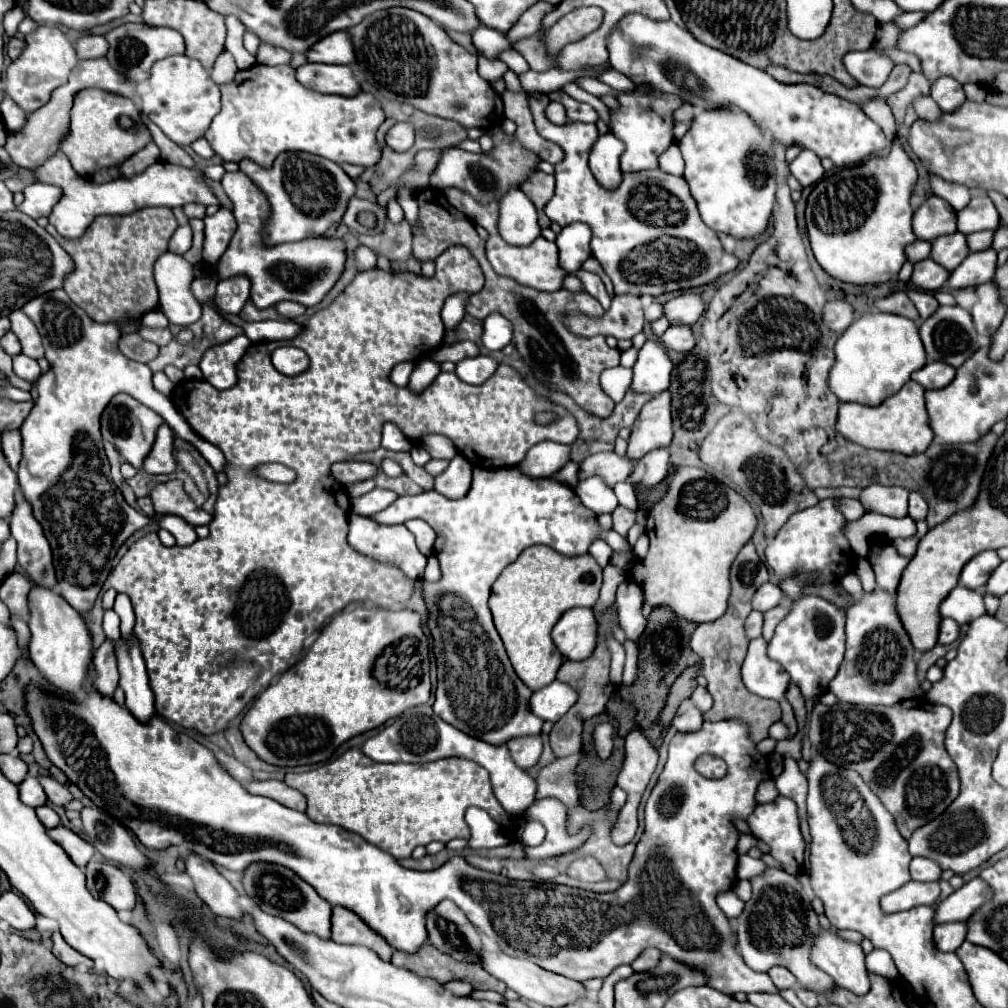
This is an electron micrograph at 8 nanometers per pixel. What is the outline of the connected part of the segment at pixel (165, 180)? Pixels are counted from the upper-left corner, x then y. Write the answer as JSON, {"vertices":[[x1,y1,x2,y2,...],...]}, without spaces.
{"vertices":[[62,152,48,158,48,162,44,162,34,172,36,172,40,182,54,184,54,186,60,186,64,190,62,200,52,208,48,220,66,238,82,236,84,230,88,228,88,224,100,214,130,214,134,210,146,208,146,206,176,208,176,206,184,206,188,202,198,202,204,206,210,206,210,204,218,206,220,204,214,190,206,184,200,170,176,166,176,164,170,164,164,160,148,166,142,174,136,174,128,180,116,178,116,180,106,182,106,184,94,184,94,182,88,182,88,178,78,176,74,172,74,168,70,166,66,154,62,154]]}

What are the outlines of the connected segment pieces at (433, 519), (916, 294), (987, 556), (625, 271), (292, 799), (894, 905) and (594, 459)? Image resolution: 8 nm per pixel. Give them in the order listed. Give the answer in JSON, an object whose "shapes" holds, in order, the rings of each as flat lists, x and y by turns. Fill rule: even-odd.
{"shapes":[[[474,468,474,478,472,478,472,486,468,490,468,494,460,500,448,500,446,496,438,494,436,490,430,490,430,492,422,492,418,496,402,496,398,498,392,506,388,506,386,510,382,510,382,514,398,514,400,518,400,512,406,514,404,520,410,520,410,518,420,518,424,522,428,522,432,526,432,530,436,532,436,542,434,542,434,556,440,560,440,570,442,570,442,578,438,582,428,582,428,580,422,580,422,598,426,602,426,608,428,608,428,628,430,628,430,634,432,634,432,640,434,640,434,658,436,658,436,672,438,672,438,688,436,688,436,702,434,702,434,712,444,720,448,722,450,726,462,730,464,734,470,734,474,738,482,738,484,742,490,742,490,744,506,744,510,738,520,738,520,736,526,736,526,734,540,734,542,730,542,724,544,720,536,718,532,712,530,712,530,694,532,690,526,688,522,684,522,680,516,676,516,672,512,670,510,666,510,660,506,656,506,650,502,646,502,640,492,624,492,614,490,614,490,608,488,608,488,596,490,596,490,588,494,584,494,580,500,576,500,572,518,558,518,554,528,548,528,546,534,546,534,544,544,544,544,546,550,546,554,548,558,554,562,556,582,556,588,552,588,546,594,538,603,538,614,552,624,552,630,548,630,544,622,538,613,528,609,530,603,530,598,526,596,522,596,514,590,512,588,508,582,506,580,498,576,496,576,492,560,482,554,482,550,478,538,478,538,480,532,480,524,474,520,474,516,468,494,468,494,470,484,470,484,468]],[[908,290,908,296,910,296,910,300,914,302,916,310,920,312,920,318,922,318,922,320,930,318,930,314,934,314,934,310,938,310,938,306,940,306,940,304,936,302,936,298,934,298,932,292]],[[986,550,980,552,978,556,974,556,970,562,966,562,966,566,962,568,960,574,960,582,962,586,970,588,970,590,982,590,982,586,986,584,990,572,1000,564,1000,558,996,556,994,550]],[[530,94,530,108,538,134,546,140,556,142,566,154,566,158,556,166,556,194,546,204,544,212,552,222,560,224,562,228,574,222,584,222,590,226,592,256,610,276,616,294,660,296,666,292,698,288,738,268,738,258,728,254,722,248,716,232,702,222,698,206,694,206,694,198,690,198,690,188,686,186,684,178,666,174,662,170,652,170,652,174,623,173,622,184,616,190,608,192,596,184,588,168,588,154,598,138,596,124,552,124,544,116,544,94],[644,184,652,184,652,196,648,194,648,186,644,188,644,192,638,192,638,188,642,188],[666,238,668,254,664,246],[624,280,630,284,652,284,656,290,624,290]],[[266,780,266,782,250,782,248,788,246,788,250,794,258,794,258,796,268,796,276,802,280,802,282,806,286,808,292,808,292,810,298,810,298,812,304,812,306,810,306,798,304,794,300,794,298,790,286,786,284,782,278,782,278,780]],[[906,882,902,888,894,890,892,894,884,896,880,906,886,914,890,912,900,912,900,910,910,910,920,904,936,904,940,896,940,886,938,882]],[[614,452,606,454,592,454,580,462,578,480,590,478,590,476,602,476,602,480,614,488,616,482,624,482,634,468,634,462,630,462,626,456,616,456]]]}

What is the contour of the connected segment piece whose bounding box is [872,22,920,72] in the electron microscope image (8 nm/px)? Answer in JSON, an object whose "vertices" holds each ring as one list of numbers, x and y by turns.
{"vertices":[[892,22,883,23,878,26,878,32,876,32,876,40,874,40,874,50,882,50,894,64,908,64,914,72,920,72,920,62,914,54,908,54,908,52,902,52,897,48,897,40,900,34,903,32,896,24]]}

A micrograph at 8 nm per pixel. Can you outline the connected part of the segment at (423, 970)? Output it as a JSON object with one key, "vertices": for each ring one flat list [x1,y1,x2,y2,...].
{"vertices":[[424,944,414,954,396,950,392,956,392,964,400,966,400,968,408,968,422,978,434,978,438,982,466,980,478,990,496,990,500,994,506,990,506,986,500,980,496,980,488,972,482,972,482,968,466,966,466,964,442,954,440,950,436,950,430,944]]}

